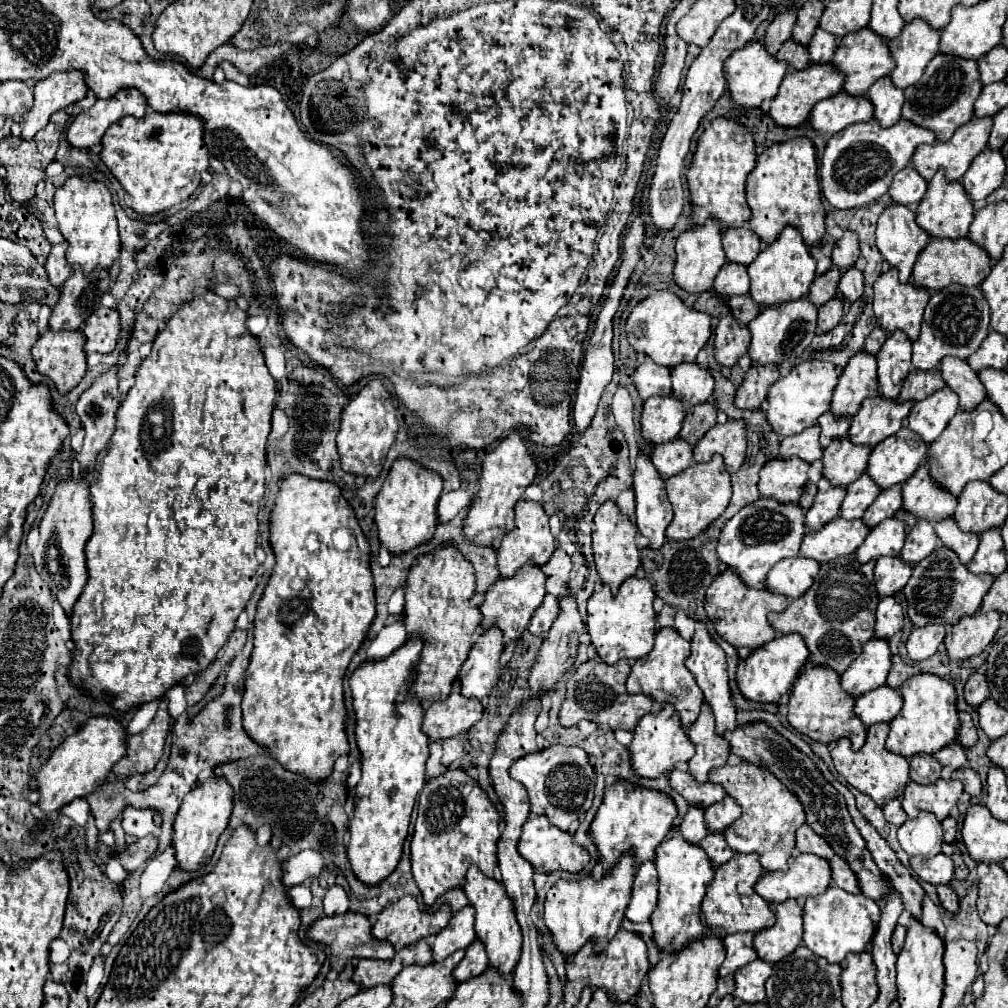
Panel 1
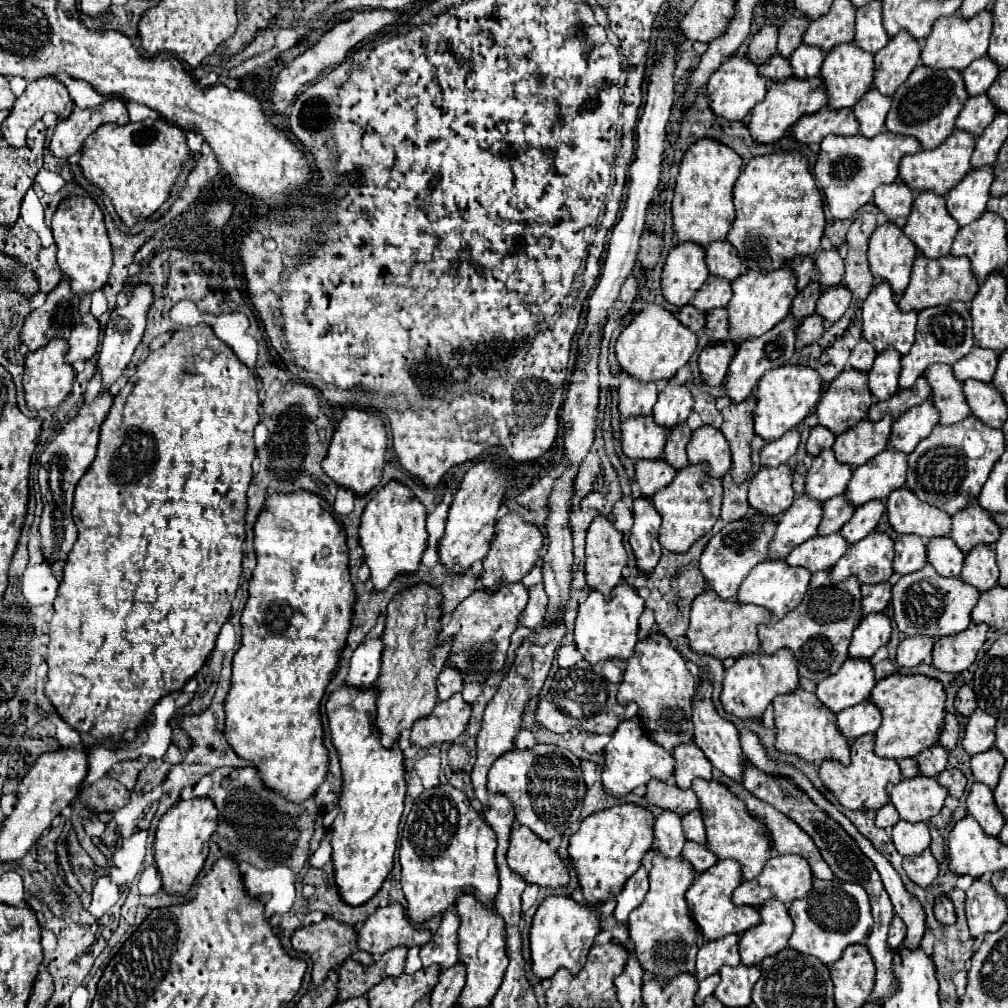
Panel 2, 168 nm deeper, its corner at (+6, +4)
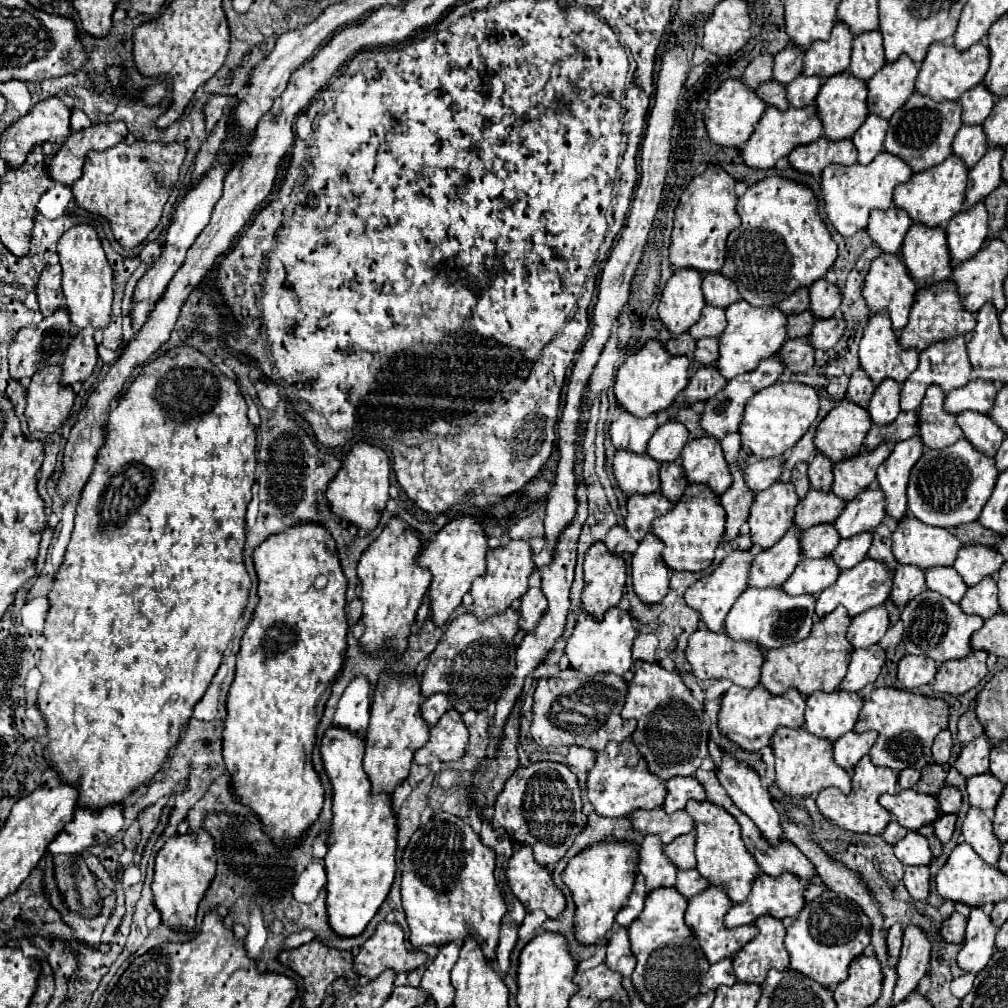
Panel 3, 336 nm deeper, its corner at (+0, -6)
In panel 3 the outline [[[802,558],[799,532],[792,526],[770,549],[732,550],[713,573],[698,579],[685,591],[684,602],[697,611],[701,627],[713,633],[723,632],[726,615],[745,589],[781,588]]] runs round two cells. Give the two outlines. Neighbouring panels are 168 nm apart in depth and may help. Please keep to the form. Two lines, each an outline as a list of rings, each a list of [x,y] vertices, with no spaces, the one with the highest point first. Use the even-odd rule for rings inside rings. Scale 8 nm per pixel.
[[[792,526],[774,547],[757,551],[750,565],[748,588],[781,588],[802,558],[799,532]]]
[[[756,549],[732,550],[713,573],[698,579],[685,591],[684,602],[693,611],[697,611],[701,627],[713,633],[723,632],[726,615],[738,596],[748,588],[747,578],[755,555],[757,555]]]

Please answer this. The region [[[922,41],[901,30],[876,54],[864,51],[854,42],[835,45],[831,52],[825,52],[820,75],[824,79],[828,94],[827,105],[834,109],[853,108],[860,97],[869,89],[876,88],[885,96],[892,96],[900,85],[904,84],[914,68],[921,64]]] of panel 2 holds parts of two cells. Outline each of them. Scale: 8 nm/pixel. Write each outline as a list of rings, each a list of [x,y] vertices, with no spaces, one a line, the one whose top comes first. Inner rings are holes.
[[[901,30],[875,54],[873,88],[885,96],[892,96],[904,84],[914,68],[921,64],[922,41]]]
[[[854,42],[835,45],[831,52],[825,52],[820,75],[824,79],[828,94],[827,105],[834,109],[853,108],[860,97],[873,88],[875,54],[856,46]]]

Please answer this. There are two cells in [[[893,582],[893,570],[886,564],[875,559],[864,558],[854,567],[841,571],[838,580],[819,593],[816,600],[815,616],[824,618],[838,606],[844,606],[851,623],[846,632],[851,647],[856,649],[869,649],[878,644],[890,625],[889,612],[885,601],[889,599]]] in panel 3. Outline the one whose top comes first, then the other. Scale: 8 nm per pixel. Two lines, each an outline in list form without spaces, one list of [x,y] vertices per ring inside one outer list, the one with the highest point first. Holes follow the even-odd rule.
[[[864,558],[861,563],[847,569],[847,571],[841,571],[838,580],[819,593],[815,605],[815,616],[816,618],[824,618],[836,607],[844,606],[846,614],[850,618],[854,618],[870,608],[885,605],[885,601],[889,599],[891,593],[892,582],[893,570],[891,568],[881,561]]]
[[[879,605],[851,618],[846,638],[849,638],[853,650],[869,649],[878,644],[890,625],[889,614],[885,605]]]

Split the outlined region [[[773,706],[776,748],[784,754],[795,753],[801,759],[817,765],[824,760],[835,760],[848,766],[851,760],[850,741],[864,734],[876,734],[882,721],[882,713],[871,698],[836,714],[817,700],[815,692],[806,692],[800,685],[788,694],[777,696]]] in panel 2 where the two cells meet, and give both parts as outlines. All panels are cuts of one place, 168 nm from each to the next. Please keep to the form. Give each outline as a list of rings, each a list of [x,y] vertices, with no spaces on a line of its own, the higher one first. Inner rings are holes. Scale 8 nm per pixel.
[[[798,685],[794,691],[777,696],[773,700],[773,706],[775,745],[780,752],[795,753],[801,759],[817,765],[822,764],[824,760],[835,760],[843,765],[849,765],[851,742],[837,728],[837,714],[821,704],[815,692],[806,692]]]
[[[867,698],[860,704],[846,708],[837,713],[837,728],[849,741],[864,736],[864,734],[876,734],[882,721],[882,713],[878,706],[873,704],[871,698]]]

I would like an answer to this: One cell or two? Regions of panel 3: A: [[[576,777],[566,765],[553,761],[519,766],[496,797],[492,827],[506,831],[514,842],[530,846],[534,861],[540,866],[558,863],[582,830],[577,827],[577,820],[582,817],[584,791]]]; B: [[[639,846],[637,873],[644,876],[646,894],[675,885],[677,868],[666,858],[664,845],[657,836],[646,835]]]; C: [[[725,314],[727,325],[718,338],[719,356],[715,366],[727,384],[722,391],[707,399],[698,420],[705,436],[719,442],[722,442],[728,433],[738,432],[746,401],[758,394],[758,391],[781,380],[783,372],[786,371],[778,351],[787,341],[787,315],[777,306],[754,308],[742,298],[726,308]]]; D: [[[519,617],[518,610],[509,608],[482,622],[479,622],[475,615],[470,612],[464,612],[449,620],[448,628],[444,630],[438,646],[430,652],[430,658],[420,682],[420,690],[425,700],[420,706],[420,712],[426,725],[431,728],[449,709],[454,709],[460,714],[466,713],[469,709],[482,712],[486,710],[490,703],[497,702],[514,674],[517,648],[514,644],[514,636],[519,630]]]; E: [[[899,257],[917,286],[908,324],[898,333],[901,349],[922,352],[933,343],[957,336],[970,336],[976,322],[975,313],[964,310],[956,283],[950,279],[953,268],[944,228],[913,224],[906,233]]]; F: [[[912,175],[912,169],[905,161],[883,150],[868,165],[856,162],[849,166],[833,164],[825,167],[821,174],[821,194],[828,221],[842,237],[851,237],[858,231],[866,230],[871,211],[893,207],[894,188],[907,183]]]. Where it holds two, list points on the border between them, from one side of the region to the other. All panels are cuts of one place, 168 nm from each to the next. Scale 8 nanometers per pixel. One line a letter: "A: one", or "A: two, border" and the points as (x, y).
A: one
B: one
C: two, border (777, 354), (775, 353), (764, 358), (752, 370), (742, 372), (727, 382)
D: two, border (425, 700), (431, 694), (441, 692), (446, 697), (450, 708)
E: two, border (949, 279), (939, 280), (917, 288)
F: one

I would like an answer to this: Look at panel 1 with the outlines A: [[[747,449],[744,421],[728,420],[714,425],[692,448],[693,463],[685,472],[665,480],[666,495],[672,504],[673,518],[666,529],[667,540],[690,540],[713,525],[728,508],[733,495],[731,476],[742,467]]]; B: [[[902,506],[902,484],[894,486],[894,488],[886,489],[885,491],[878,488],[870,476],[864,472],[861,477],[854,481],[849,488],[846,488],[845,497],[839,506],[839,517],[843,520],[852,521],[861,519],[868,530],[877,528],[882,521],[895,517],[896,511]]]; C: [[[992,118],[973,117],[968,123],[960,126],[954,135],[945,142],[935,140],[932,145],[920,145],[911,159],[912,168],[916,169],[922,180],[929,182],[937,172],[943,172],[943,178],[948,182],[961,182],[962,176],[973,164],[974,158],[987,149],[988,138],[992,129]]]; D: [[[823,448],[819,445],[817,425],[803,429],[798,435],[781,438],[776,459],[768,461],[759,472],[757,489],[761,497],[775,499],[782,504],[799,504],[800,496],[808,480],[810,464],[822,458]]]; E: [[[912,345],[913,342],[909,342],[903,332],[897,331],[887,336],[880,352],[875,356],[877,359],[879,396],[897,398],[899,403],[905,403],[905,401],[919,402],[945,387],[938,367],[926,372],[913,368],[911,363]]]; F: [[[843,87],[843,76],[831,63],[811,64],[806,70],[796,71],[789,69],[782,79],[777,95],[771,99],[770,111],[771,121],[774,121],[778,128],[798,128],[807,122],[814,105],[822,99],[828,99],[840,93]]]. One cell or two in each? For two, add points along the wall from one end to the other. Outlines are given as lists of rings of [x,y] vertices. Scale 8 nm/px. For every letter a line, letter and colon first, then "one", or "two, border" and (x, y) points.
A: two, border (694, 462), (707, 462), (716, 453), (722, 458), (723, 468), (731, 475)
B: two, border (881, 490), (865, 509), (861, 518)
C: one
D: two, border (777, 458), (788, 459), (792, 456), (797, 456), (809, 464)
E: two, border (913, 368), (903, 381), (897, 397)
F: one

